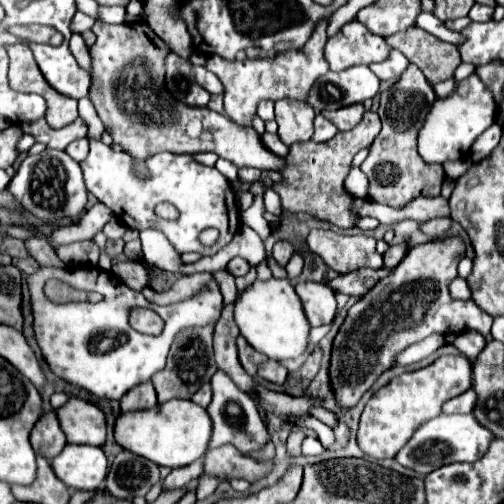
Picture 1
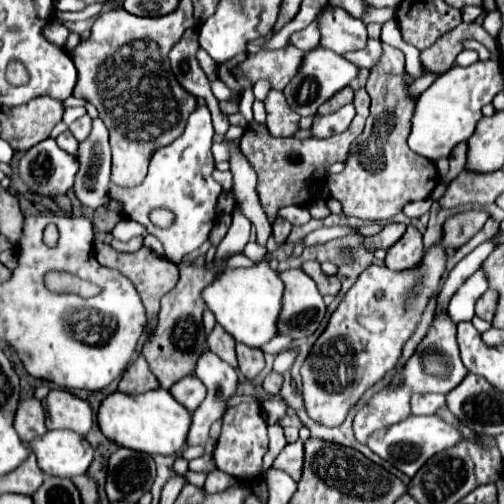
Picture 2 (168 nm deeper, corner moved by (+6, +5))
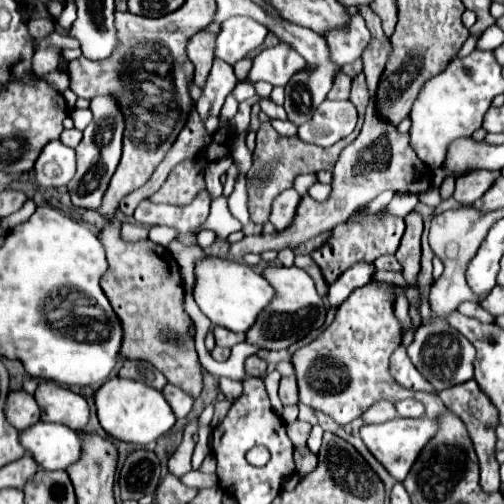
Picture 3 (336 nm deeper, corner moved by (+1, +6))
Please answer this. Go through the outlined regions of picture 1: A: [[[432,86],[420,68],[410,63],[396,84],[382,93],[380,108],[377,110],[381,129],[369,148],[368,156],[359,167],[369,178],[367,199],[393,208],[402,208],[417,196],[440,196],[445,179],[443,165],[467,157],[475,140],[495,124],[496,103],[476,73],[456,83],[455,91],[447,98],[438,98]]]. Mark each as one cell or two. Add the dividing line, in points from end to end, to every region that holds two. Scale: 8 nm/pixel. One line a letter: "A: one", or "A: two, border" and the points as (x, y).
A: two, border (438, 98), (431, 106), (418, 132), (416, 149), (427, 162), (437, 162), (442, 165)

